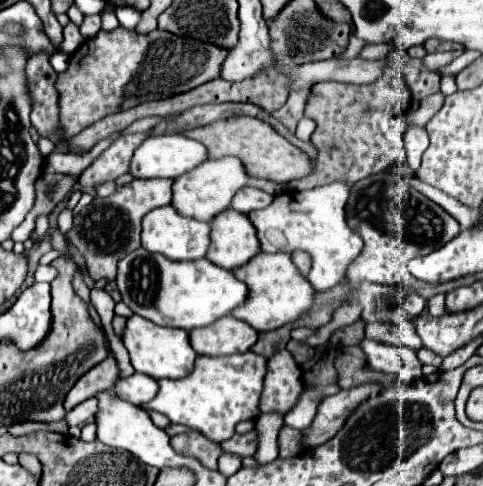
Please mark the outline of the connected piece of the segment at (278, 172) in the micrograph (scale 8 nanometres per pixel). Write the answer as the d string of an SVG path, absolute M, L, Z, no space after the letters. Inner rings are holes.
M238 116L228 118L226 122L214 122L214 126L194 128L184 132L188 138L194 138L202 142L210 150L210 158L222 158L222 156L236 156L242 160L246 170L254 178L266 178L278 184L288 184L292 180L300 180L314 172L314 158L310 158L304 150L290 144L284 136L280 136L270 124L250 118L250 116Z

